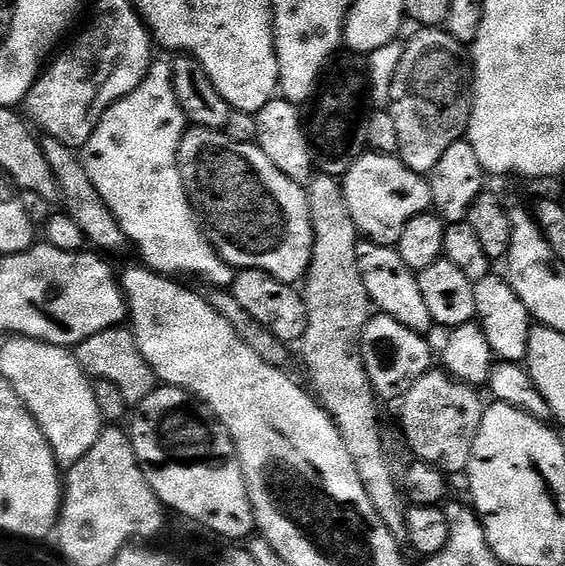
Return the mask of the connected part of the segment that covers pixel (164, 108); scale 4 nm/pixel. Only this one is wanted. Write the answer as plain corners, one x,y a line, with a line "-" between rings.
153,60
147,75
118,103
114,103
102,115
98,127
94,127
94,135
79,150
80,161
86,167
86,175
90,175
98,195
102,195
102,203
110,207
114,219
128,236
129,242
140,252
145,266
161,275
180,275
176,273
197,273
212,287
231,286
234,270
216,253
204,235
203,228
197,218
196,210
184,186
178,163
178,151
186,132
186,118
178,103
178,95
174,95
174,79
172,66
166,60

